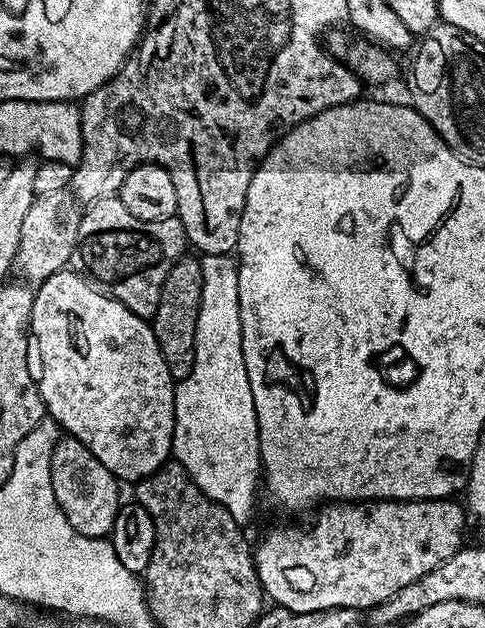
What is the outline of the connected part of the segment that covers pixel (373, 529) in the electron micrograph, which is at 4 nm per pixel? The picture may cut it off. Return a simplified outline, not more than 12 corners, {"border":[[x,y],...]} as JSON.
{"border":[[451,498],[335,502],[253,557],[293,612],[370,611],[463,549]]}

